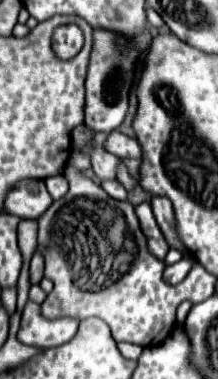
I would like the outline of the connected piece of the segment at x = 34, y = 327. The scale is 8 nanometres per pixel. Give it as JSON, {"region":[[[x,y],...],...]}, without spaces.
{"region":[[[26,302],[24,318],[18,330],[18,340],[28,346],[36,348],[54,348],[68,342],[78,330],[78,320],[74,318],[60,318],[60,320],[46,320],[40,314],[40,306],[34,302]]]}

